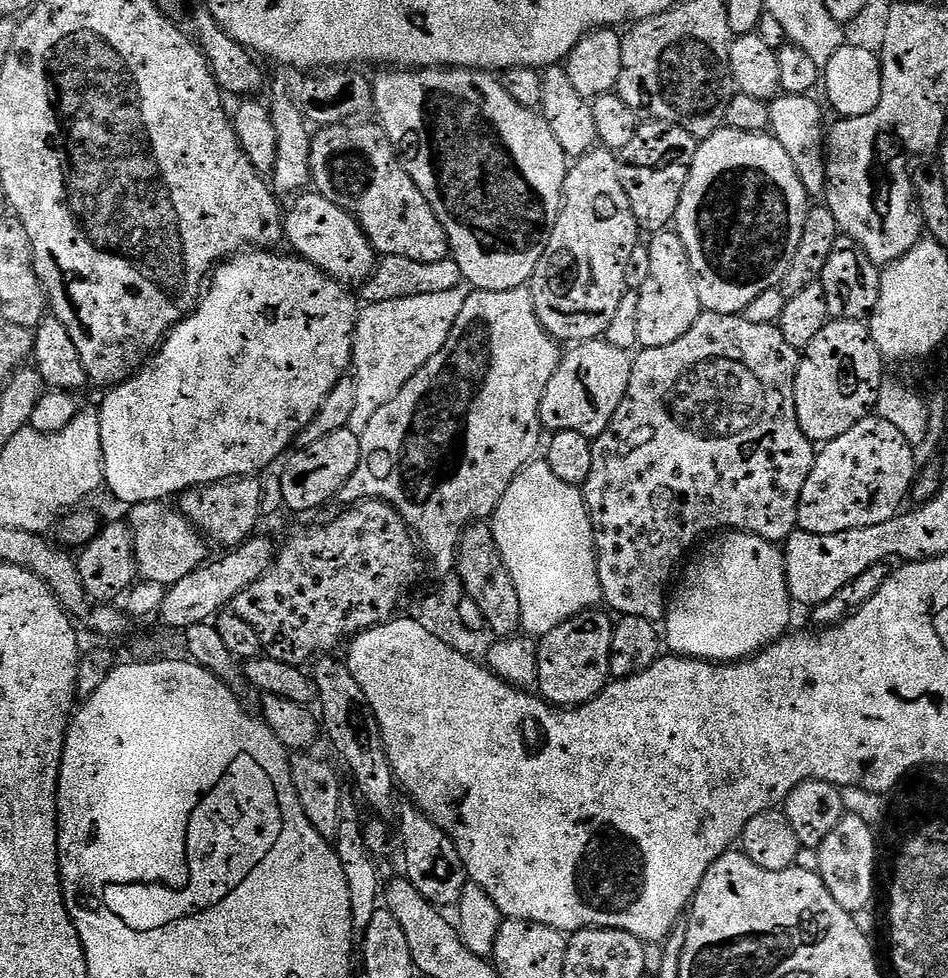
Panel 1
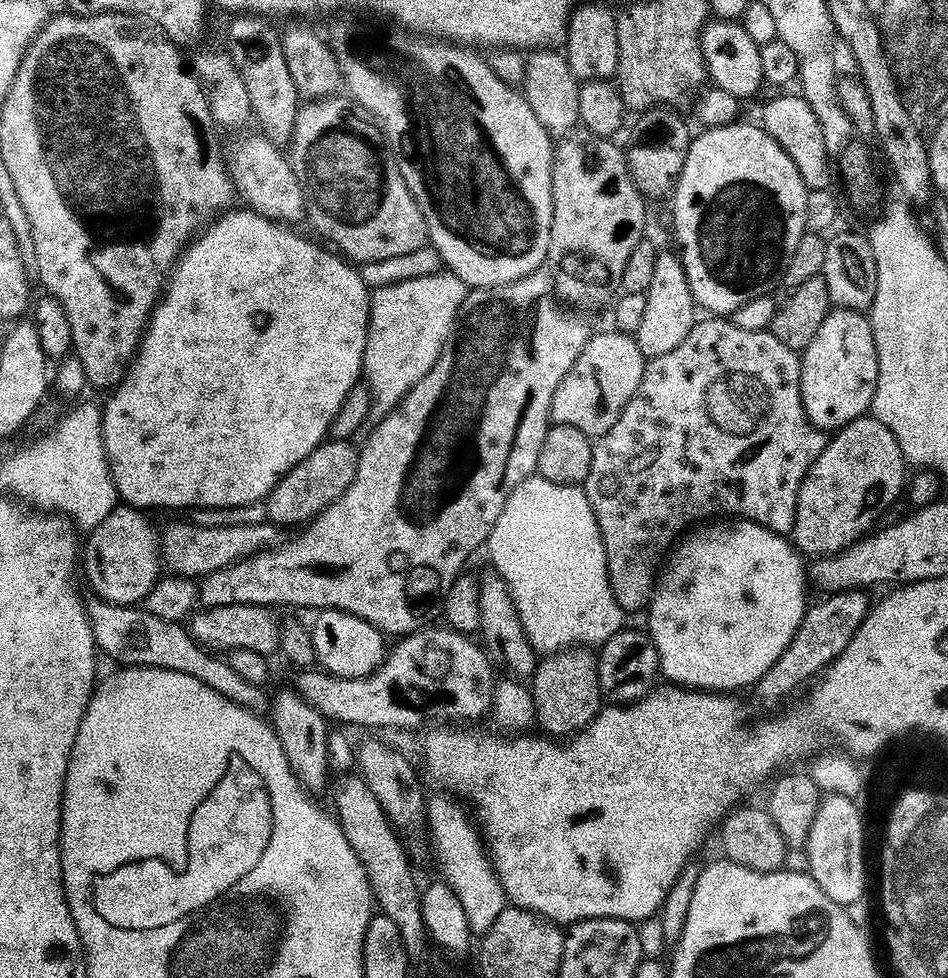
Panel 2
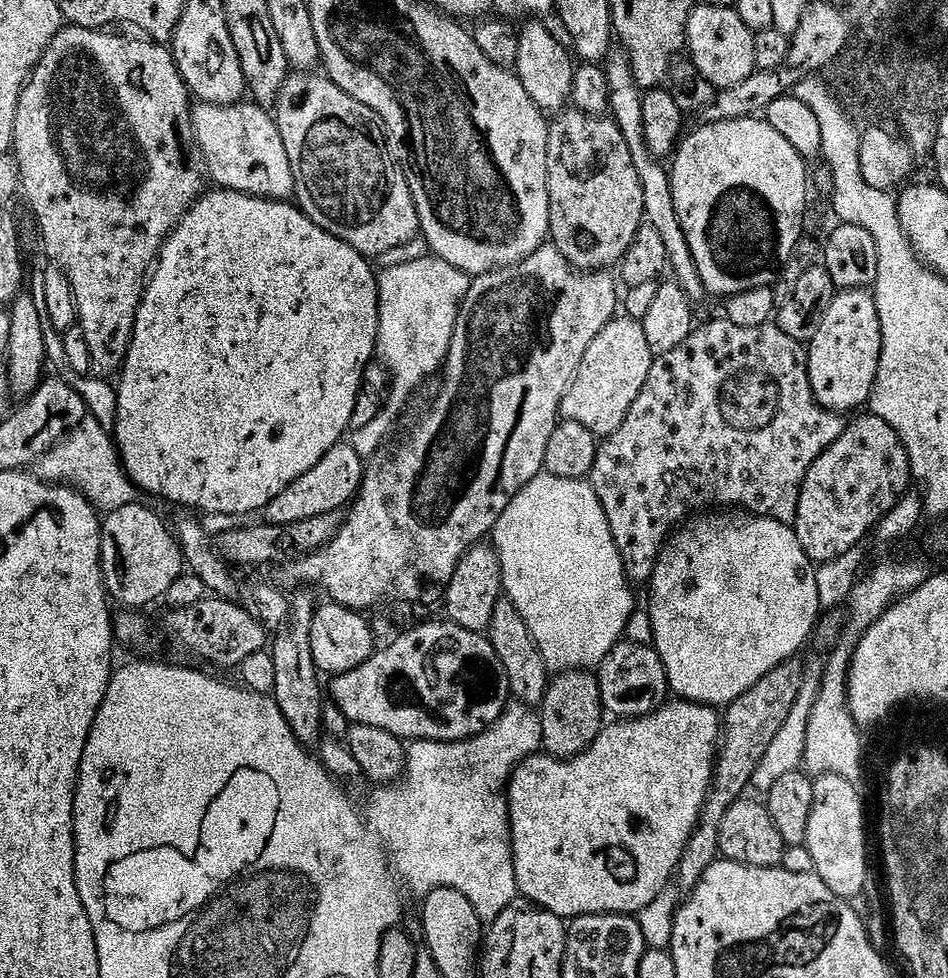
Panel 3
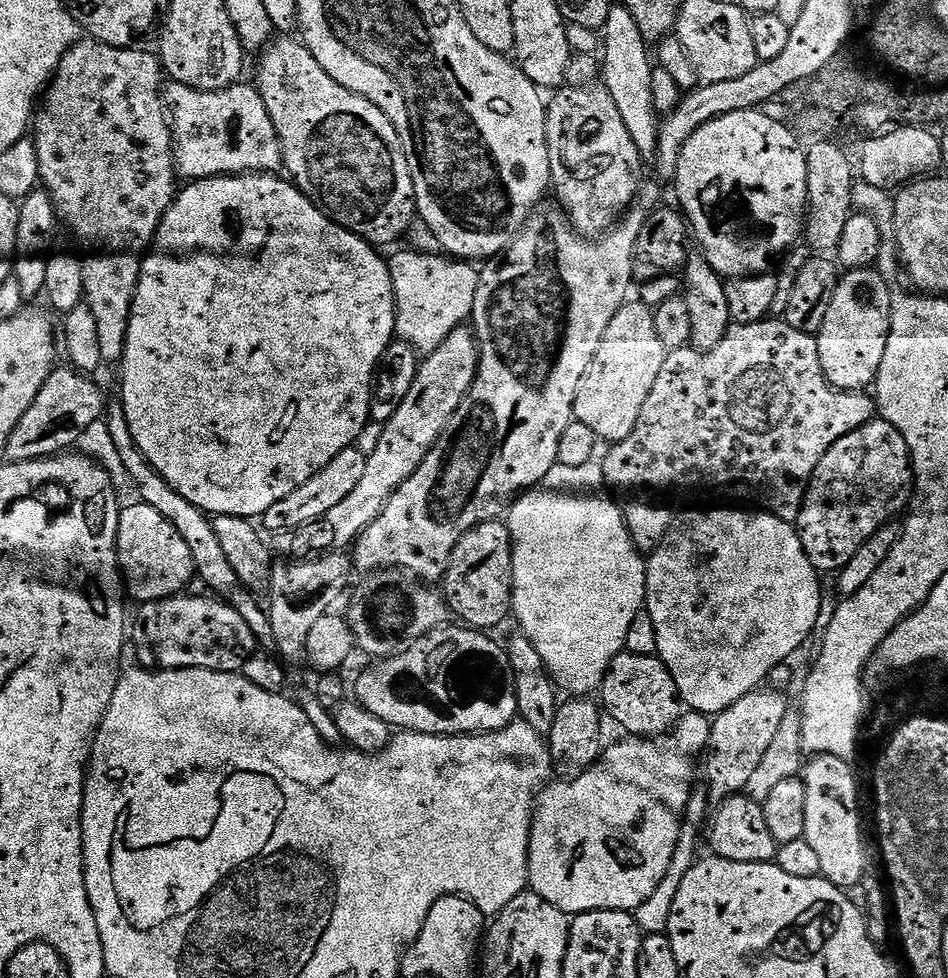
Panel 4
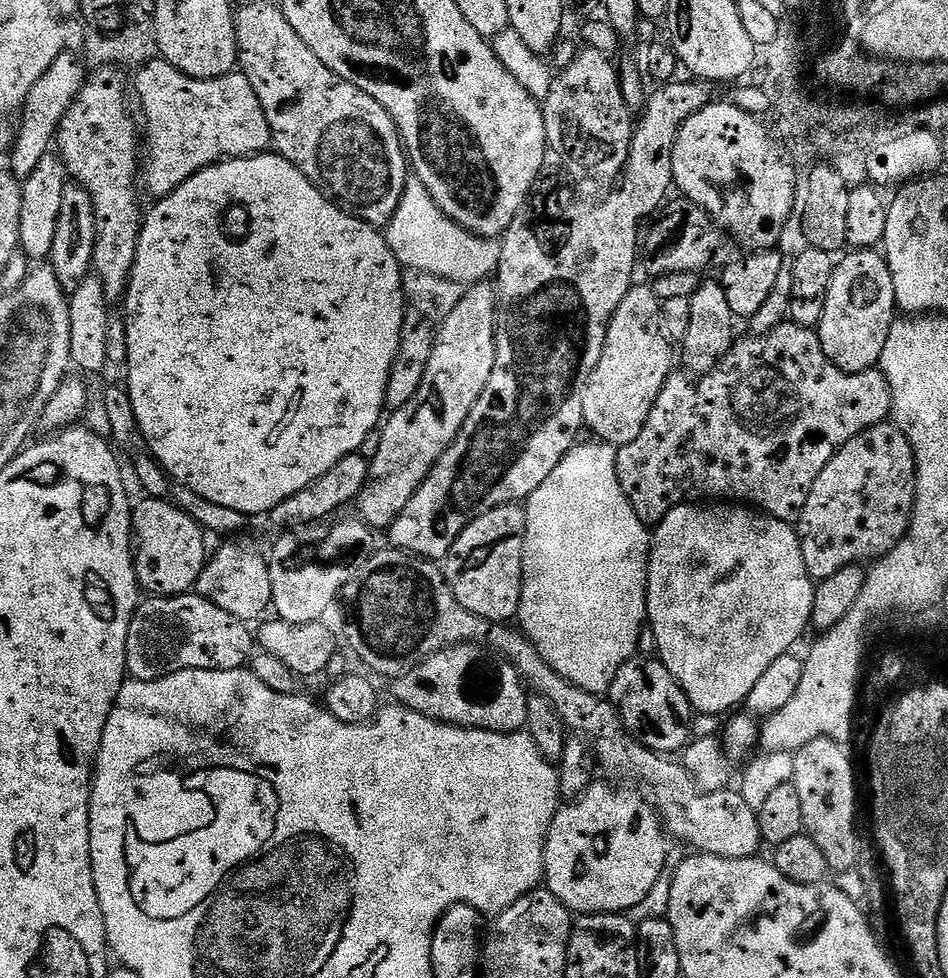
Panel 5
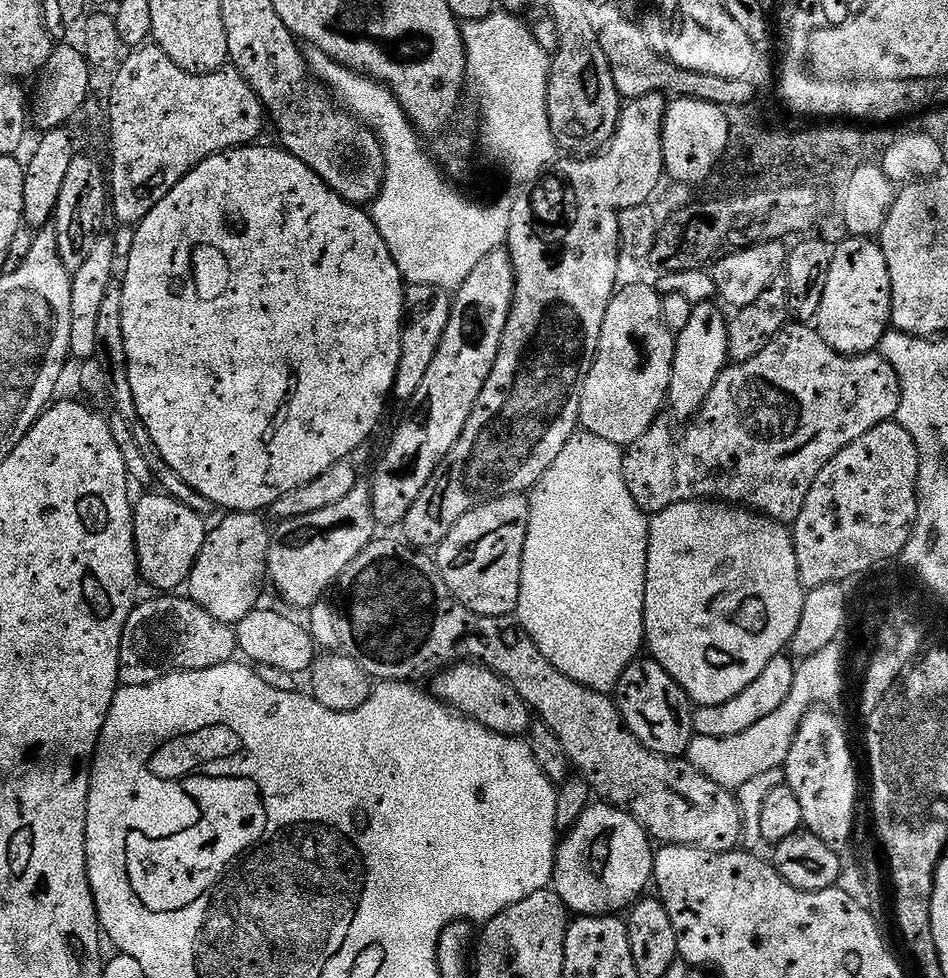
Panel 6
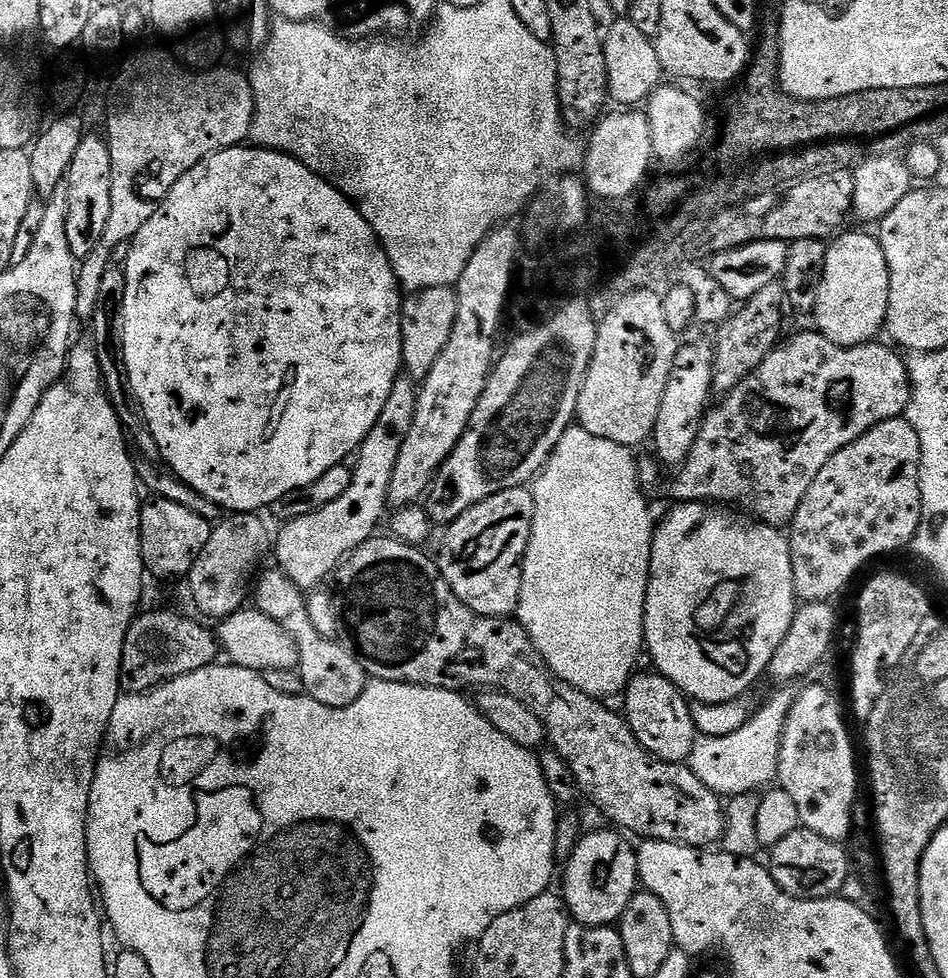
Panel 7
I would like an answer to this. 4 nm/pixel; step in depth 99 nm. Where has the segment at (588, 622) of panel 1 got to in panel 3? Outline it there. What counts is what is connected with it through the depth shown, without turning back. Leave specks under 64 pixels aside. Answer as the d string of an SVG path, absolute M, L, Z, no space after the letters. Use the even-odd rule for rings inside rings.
M564 670L548 685L548 693L538 715L542 722L547 755L570 760L586 752L606 727L606 709L600 681L588 670Z

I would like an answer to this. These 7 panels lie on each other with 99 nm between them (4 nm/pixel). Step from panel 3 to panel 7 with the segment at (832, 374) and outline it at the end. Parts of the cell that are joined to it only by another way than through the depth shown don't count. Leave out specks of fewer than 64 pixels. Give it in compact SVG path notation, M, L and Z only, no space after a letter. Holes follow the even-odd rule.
M841 231L828 244L824 277L822 286L818 286L814 309L819 332L845 346L866 344L879 337L876 335L885 327L890 302L890 270L879 239L873 233L871 236L868 232L848 231Z

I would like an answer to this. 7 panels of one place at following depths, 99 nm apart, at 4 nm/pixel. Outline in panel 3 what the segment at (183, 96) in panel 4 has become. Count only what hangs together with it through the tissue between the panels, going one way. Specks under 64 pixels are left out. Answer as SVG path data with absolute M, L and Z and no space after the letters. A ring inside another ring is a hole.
M200 102L192 110L192 131L207 175L211 183L212 180L216 183L213 185L229 192L241 192L247 196L263 196L266 200L288 202L293 199L292 192L297 191L296 175L286 154L286 142L282 138L273 113L267 107L255 102L229 105Z

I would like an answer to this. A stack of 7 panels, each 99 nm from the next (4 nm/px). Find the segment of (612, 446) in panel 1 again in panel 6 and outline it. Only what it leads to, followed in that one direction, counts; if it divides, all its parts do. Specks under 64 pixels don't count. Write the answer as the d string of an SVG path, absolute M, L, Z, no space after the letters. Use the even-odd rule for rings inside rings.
M792 322L762 350L762 354L754 354L741 364L733 363L724 369L724 372L714 382L714 390L706 398L706 402L700 408L700 413L687 425L688 428L680 436L680 441L676 444L676 436L672 433L670 425L664 418L657 419L655 424L638 438L638 442L627 445L624 452L624 477L626 478L626 490L634 498L634 502L646 514L655 514L674 506L678 502L690 502L691 500L716 500L727 502L733 506L747 506L751 511L759 512L768 517L769 520L777 520L785 526L795 525L798 514L802 514L802 506L806 502L806 494L810 494L810 486L814 486L814 478L827 466L832 459L837 456L842 449L850 446L862 434L869 432L874 426L889 423L895 417L900 405L900 379L890 366L888 359L876 352L868 352L864 356L844 356L841 352L836 352L816 331L815 327L804 322Z

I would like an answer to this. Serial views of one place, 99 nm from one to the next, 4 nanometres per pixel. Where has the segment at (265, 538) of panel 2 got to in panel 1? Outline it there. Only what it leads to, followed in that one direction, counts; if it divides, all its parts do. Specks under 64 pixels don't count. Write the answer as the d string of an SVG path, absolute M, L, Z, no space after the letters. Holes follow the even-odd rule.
M163 501L133 504L127 509L126 517L133 535L132 549L140 554L138 570L141 579L145 583L156 583L165 588L181 581L207 559L203 535L187 516L168 507L170 506Z

